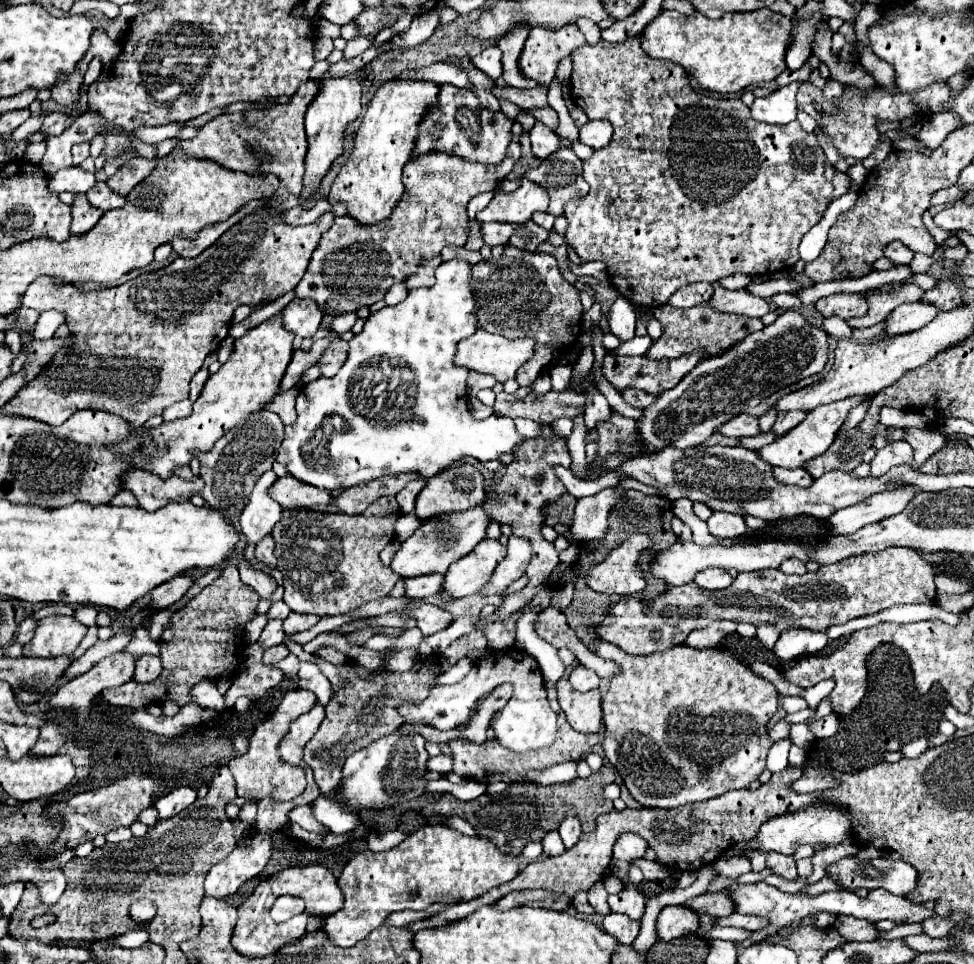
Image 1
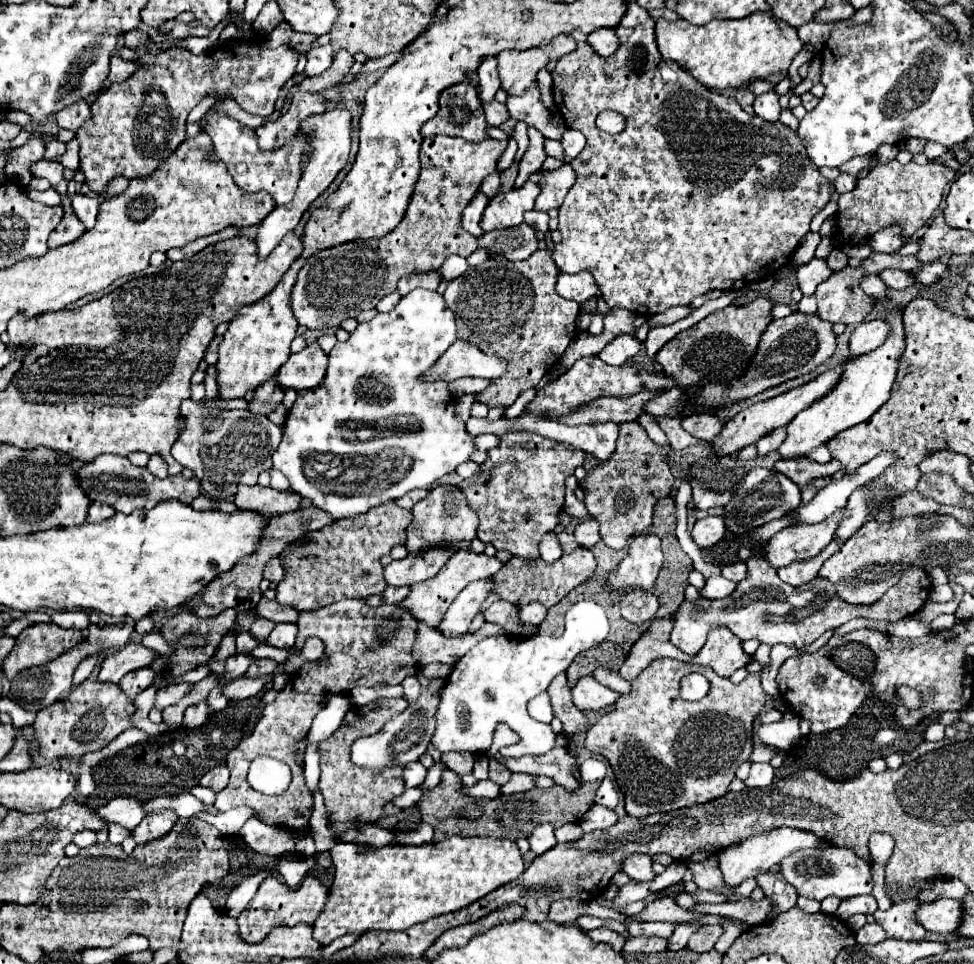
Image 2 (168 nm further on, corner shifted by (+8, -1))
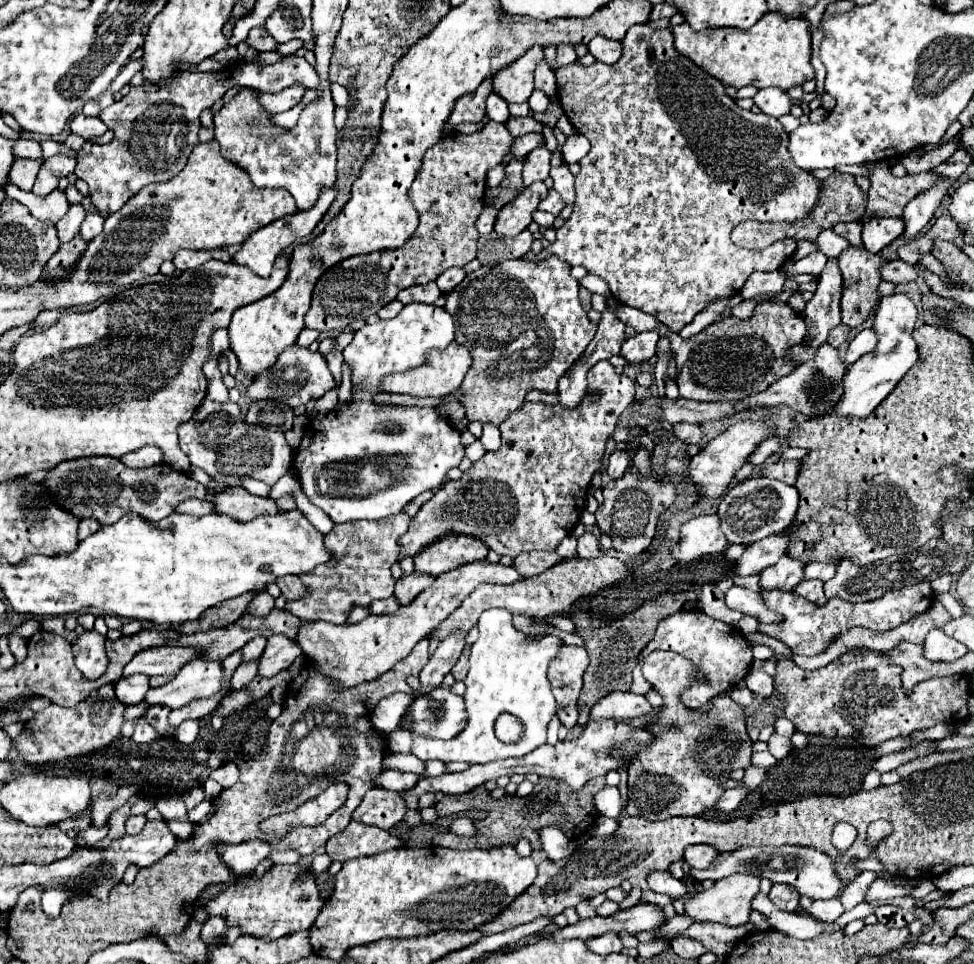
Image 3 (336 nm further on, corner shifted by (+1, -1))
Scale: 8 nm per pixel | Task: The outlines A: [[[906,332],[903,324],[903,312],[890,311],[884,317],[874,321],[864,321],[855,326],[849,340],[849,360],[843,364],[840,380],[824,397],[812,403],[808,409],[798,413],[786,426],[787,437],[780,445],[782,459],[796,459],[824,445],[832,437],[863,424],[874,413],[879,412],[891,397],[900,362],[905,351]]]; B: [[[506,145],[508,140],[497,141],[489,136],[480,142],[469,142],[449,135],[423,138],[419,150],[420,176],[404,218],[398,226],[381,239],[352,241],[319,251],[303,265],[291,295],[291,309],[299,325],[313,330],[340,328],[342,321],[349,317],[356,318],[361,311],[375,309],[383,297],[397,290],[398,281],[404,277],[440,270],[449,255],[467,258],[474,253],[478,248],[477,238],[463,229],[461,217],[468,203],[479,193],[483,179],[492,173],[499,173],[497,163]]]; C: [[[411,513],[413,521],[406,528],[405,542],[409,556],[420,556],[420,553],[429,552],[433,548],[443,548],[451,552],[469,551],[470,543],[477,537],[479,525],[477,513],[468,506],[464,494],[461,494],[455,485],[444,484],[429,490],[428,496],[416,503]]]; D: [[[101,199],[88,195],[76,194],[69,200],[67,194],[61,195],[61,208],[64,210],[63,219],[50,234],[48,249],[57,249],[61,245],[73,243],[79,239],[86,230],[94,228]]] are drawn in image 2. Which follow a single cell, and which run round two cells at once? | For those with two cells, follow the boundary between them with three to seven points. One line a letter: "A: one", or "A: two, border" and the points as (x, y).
A: two, border (881, 318), (888, 326), (887, 335), (883, 342), (866, 353), (849, 358)
B: one
C: one
D: two, border (70, 200), (73, 213), (86, 229)

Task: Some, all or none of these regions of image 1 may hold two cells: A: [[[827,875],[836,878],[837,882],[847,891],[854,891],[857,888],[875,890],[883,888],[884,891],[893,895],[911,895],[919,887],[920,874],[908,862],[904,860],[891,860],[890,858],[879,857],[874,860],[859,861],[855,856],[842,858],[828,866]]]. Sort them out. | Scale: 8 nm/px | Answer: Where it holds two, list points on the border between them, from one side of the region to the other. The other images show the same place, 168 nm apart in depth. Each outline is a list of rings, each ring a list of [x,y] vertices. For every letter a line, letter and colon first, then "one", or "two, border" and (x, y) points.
A: one

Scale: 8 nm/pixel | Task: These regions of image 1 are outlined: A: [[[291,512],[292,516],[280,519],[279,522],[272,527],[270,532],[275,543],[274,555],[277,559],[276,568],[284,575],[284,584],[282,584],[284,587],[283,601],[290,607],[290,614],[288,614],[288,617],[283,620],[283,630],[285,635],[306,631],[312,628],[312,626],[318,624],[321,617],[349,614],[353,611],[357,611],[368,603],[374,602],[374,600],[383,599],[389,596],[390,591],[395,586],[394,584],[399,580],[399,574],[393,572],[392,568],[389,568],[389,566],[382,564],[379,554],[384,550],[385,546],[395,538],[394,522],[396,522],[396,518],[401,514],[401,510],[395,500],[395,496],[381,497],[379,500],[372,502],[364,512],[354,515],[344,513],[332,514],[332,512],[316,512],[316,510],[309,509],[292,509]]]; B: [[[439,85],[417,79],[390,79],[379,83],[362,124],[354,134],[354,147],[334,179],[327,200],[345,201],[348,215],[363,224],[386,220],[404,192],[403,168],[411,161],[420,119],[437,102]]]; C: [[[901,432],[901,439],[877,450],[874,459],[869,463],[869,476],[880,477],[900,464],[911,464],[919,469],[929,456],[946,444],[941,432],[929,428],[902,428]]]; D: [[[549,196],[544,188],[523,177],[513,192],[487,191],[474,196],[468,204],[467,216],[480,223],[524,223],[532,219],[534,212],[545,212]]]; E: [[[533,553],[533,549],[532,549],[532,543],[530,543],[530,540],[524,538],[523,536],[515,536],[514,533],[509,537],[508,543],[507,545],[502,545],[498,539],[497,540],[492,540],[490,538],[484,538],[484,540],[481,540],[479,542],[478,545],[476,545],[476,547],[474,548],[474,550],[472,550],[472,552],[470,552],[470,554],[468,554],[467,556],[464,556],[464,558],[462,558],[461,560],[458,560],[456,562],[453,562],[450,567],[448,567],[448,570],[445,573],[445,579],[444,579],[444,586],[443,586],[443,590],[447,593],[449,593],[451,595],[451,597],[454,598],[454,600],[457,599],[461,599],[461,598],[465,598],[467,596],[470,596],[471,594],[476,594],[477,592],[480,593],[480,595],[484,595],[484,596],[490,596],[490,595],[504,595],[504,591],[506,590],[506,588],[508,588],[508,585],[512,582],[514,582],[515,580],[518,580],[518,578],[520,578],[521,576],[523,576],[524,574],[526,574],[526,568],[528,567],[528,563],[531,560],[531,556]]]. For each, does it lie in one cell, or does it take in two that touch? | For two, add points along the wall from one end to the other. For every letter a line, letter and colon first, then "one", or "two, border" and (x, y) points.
A: two, border (290, 611), (312, 613), (320, 617)
B: one
C: two, border (902, 437), (912, 449), (911, 463)
D: two, border (495, 193), (475, 215), (475, 218)
E: two, border (507, 545), (505, 556), (497, 564), (490, 578), (479, 591)

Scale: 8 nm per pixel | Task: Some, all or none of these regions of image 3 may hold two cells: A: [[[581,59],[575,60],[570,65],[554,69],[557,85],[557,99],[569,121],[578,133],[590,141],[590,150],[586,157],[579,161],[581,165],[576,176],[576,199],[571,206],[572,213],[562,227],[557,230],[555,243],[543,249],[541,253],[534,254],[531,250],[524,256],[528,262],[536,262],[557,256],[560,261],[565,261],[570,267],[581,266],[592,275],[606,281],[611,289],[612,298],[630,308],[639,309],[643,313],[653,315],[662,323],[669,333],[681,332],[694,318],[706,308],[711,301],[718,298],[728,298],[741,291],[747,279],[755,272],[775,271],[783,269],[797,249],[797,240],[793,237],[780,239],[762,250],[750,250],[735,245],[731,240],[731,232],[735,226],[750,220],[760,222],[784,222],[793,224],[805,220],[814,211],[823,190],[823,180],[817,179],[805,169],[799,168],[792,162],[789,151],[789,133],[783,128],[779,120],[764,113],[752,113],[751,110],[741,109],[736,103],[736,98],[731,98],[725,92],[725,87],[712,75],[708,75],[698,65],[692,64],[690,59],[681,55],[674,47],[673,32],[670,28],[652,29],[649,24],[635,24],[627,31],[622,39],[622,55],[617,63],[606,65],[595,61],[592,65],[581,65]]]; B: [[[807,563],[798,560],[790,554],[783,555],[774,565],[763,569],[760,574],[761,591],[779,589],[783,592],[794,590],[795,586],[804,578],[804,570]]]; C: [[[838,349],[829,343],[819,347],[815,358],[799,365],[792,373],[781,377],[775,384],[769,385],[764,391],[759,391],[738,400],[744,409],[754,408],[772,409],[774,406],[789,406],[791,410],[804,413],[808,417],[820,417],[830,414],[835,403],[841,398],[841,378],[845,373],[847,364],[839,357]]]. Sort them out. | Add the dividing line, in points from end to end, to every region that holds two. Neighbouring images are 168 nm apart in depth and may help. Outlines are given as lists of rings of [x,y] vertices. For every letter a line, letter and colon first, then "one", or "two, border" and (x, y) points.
A: one
B: one
C: one

